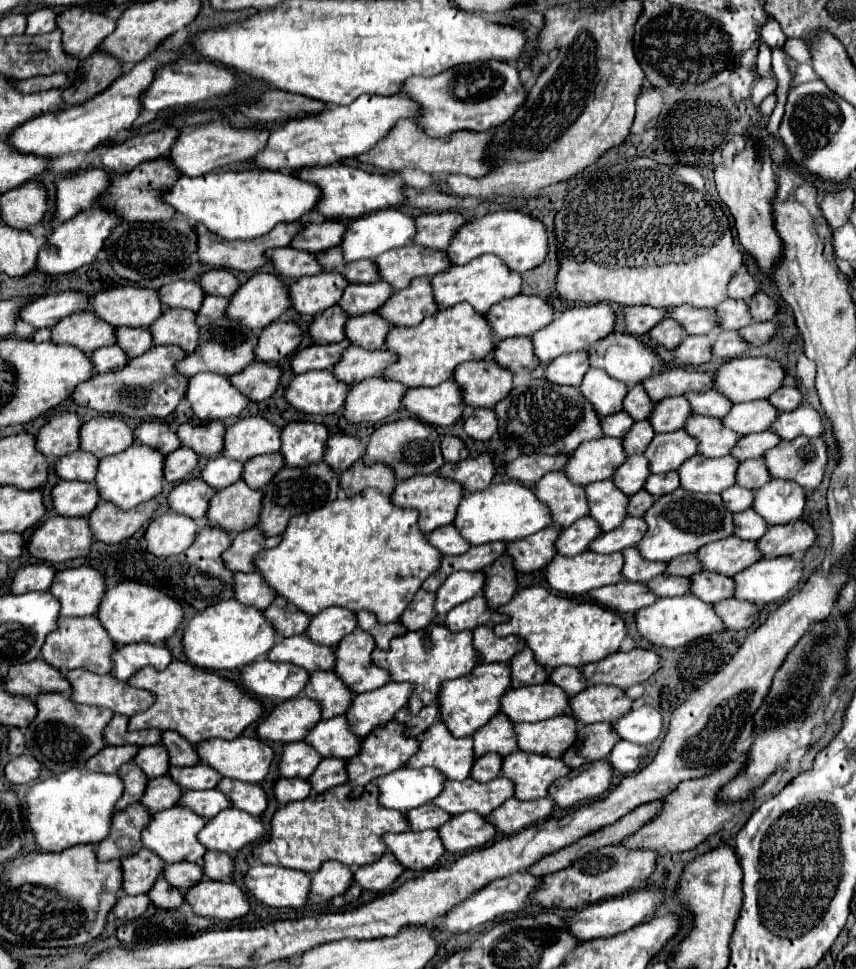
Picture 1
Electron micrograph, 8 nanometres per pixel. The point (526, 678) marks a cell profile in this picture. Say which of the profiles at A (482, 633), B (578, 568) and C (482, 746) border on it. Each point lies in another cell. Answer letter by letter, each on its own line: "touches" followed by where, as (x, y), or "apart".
A: touches (516, 654)
B: apart
C: apart

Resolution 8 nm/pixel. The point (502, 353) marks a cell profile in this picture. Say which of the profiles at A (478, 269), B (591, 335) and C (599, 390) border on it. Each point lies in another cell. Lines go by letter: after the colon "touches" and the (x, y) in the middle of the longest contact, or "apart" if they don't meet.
A: apart
B: touches (534, 350)
C: apart

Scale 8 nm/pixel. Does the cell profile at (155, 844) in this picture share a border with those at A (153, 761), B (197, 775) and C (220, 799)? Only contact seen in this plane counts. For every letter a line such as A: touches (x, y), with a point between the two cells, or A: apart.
A: apart
B: apart
C: touches (192, 810)

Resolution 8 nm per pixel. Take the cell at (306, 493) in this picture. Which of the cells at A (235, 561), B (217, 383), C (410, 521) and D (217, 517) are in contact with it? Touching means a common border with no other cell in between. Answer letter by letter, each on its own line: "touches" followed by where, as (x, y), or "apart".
A: touches (266, 534)
B: apart
C: touches (308, 512)
D: touches (261, 507)

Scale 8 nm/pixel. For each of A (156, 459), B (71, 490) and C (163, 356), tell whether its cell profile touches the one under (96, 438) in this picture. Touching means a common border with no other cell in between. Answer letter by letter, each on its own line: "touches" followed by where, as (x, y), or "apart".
A: touches (117, 453)
B: apart
C: touches (112, 414)

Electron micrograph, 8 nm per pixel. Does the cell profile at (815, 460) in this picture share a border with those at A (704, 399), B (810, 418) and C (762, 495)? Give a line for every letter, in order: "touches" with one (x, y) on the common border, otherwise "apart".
A: apart
B: touches (803, 435)
C: touches (794, 481)

